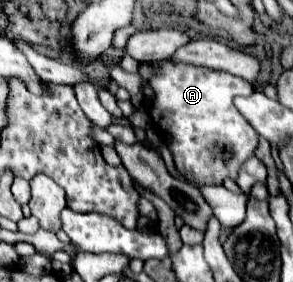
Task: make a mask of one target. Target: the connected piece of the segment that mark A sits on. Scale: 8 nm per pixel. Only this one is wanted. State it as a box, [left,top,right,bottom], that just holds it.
[150,61,258,185]

